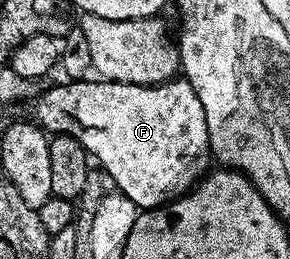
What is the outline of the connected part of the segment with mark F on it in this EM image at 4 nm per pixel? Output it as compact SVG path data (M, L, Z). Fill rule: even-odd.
M176 77L170 79L168 83L158 83L152 87L129 85L128 83L109 83L106 81L94 81L95 83L91 83L92 80L90 78L62 82L45 92L36 101L35 115L39 118L37 120L38 126L48 133L77 137L77 141L81 141L81 145L87 150L88 156L94 162L96 159L107 170L108 177L115 182L112 183L114 190L120 191L125 197L129 197L129 201L133 201L135 207L140 209L162 207L163 204L170 203L172 199L177 199L180 195L187 194L204 175L208 174L209 168L212 166L210 163L213 163L213 156L211 153L211 142L209 141L209 129L205 125L205 109L201 109L201 100L197 98L197 93L193 93L193 85L189 85L187 79Z

